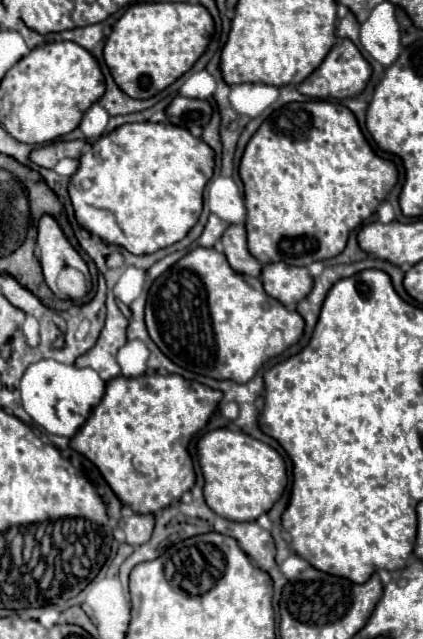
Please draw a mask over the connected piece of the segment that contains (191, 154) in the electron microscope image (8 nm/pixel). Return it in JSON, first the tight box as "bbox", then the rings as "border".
{"bbox":[69,123,215,255],"border":[[[127,123],[103,135],[81,155],[81,165],[69,183],[69,197],[75,207],[77,221],[101,237],[105,243],[119,245],[133,255],[155,253],[181,241],[199,221],[203,209],[203,189],[213,175],[215,153],[199,137],[171,123]]]}

